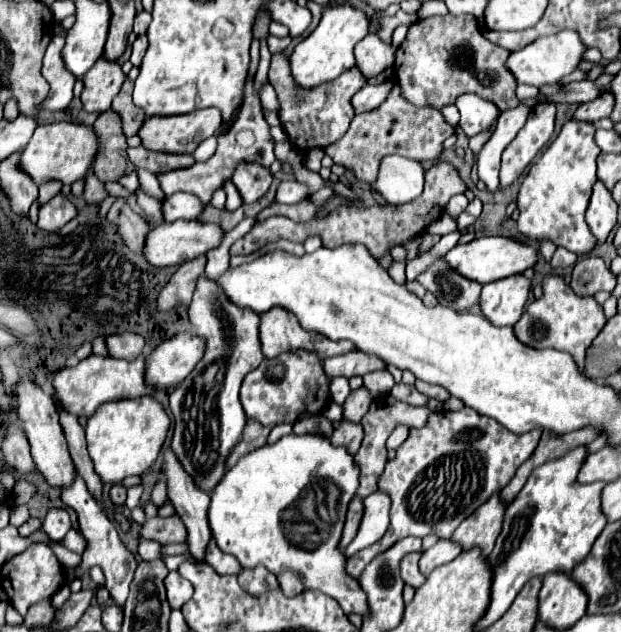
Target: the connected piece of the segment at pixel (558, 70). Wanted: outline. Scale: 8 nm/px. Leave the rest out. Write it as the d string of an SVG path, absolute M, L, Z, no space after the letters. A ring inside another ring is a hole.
M559 31L555 35L549 37L539 37L537 41L529 43L525 49L513 51L505 63L505 67L509 69L509 73L513 73L517 83L527 83L527 85L535 85L541 87L545 83L557 83L563 75L569 75L571 71L575 71L577 63L581 61L581 55L585 51L585 45L581 43L579 35L575 31Z

